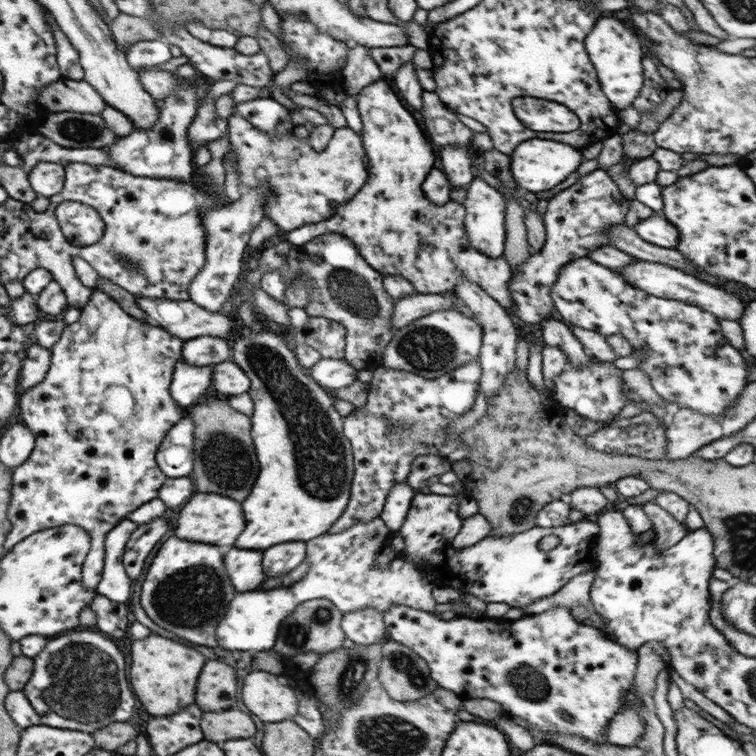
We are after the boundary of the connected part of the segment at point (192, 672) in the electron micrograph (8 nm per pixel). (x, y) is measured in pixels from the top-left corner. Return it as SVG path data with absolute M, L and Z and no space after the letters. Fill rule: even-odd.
M154 634L144 640L134 640L130 644L130 656L130 680L134 680L134 692L140 694L138 700L150 714L174 714L194 702L196 680L206 660L200 652Z

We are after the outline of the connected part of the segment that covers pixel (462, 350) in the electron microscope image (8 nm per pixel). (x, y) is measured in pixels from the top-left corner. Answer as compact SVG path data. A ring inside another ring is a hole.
M454 309L432 312L430 315L414 320L414 323L408 324L395 332L393 339L386 345L382 366L413 372L426 379L438 379L444 373L452 372L455 368L479 358L482 335L483 329L479 323Z

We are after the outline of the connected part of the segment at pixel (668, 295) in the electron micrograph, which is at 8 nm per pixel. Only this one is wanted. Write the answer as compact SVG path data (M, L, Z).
M636 260L630 262L630 265L622 268L622 271L618 271L616 274L620 274L622 280L626 280L626 284L632 284L634 288L649 293L651 296L693 304L712 313L718 320L739 321L740 316L744 314L744 308L746 308L744 300L740 298L740 294L736 294L736 291L703 282L693 275L688 275L669 265Z

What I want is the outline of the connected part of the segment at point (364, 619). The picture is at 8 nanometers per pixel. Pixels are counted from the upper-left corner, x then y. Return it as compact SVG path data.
M359 608L343 614L341 627L355 644L368 646L387 639L383 613L373 608Z

